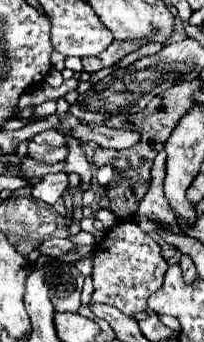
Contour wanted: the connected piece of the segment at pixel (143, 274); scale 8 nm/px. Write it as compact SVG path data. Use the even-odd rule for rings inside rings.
M120 220L114 224L110 232L106 232L106 238L96 244L94 272L92 272L92 280L94 280L92 302L112 304L120 312L134 316L146 310L148 306L146 300L164 284L166 270L168 264L162 258L156 240L152 240L146 232L142 232L136 222Z

